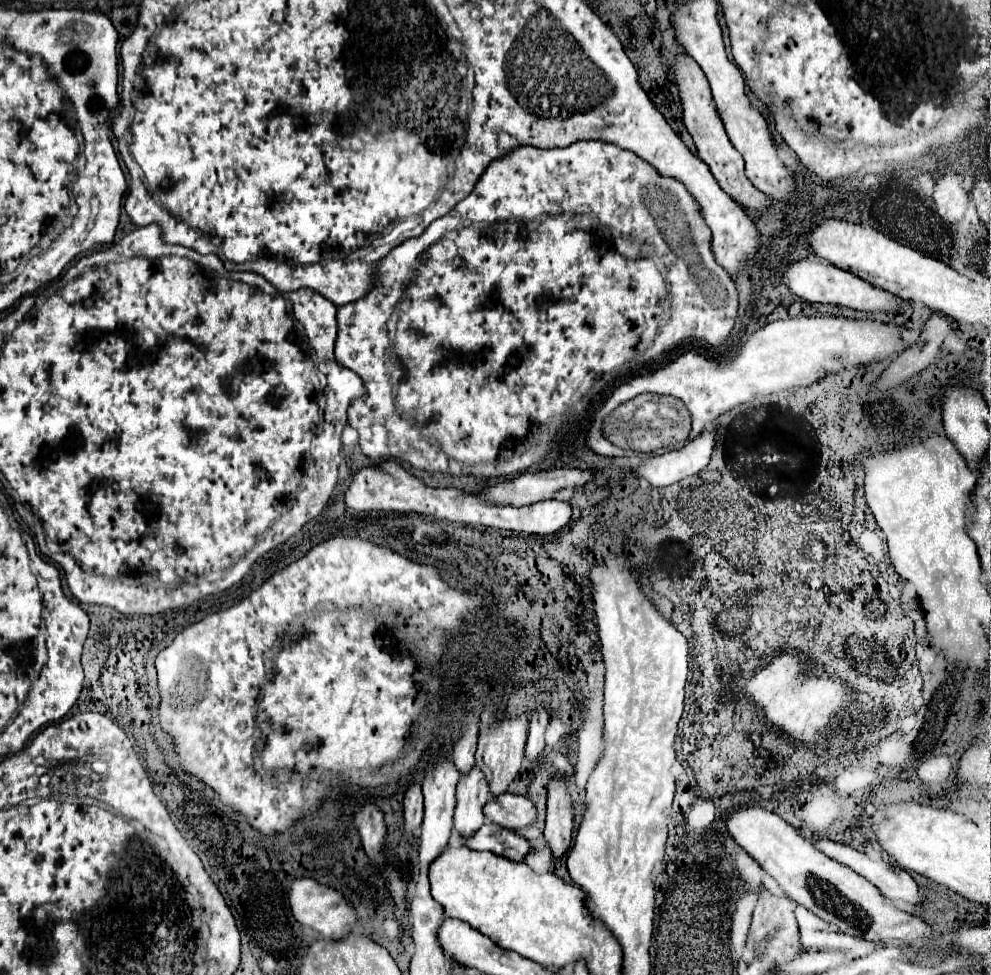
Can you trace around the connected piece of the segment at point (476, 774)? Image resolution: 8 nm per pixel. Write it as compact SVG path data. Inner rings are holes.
M472 766L472 772L462 774L458 782L458 792L456 792L456 810L454 810L454 830L460 836L472 836L482 824L484 824L484 814L482 806L490 800L490 788L488 782L484 780L484 774L480 768Z

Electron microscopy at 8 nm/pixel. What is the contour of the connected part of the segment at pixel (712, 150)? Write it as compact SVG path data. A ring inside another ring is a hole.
M676 54L670 62L672 72L674 72L674 80L678 86L678 94L680 94L680 102L682 102L682 112L684 112L684 124L690 132L690 136L694 138L694 144L698 148L698 156L708 164L710 172L714 174L714 178L718 180L720 188L724 192L728 192L736 202L740 202L742 206L748 206L752 210L760 210L764 206L768 206L768 198L766 194L762 194L760 190L756 190L750 180L744 176L744 160L742 156L734 150L734 146L730 144L726 130L722 126L722 120L718 118L716 106L714 106L714 98L710 92L710 84L704 76L704 72L700 70L700 66L686 54Z

